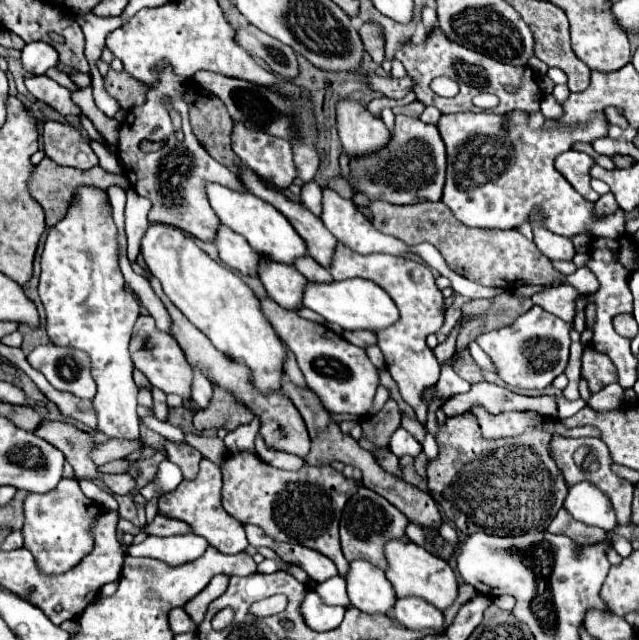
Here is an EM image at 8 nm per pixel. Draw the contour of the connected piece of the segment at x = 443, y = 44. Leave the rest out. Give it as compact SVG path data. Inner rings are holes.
M435 26L425 40L415 46L413 42L405 42L397 52L395 52L395 60L399 60L407 74L413 80L413 92L417 96L417 100L421 100L425 106L435 106L439 108L443 114L449 112L479 112L479 108L473 106L473 96L479 92L491 92L499 98L499 104L495 106L495 114L505 114L511 110L525 110L525 112L535 112L539 110L539 100L541 100L541 92L539 92L539 84L537 84L537 74L531 74L529 66L511 66L511 64L503 64L497 62L485 54L479 54L475 50L469 50L465 46L459 46L457 42L451 42L443 30L439 30L439 26ZM437 76L447 76L451 80L455 80L461 86L461 92L455 100L445 100L441 96L437 96L429 84L433 78ZM507 86L513 86L515 92L507 92Z

